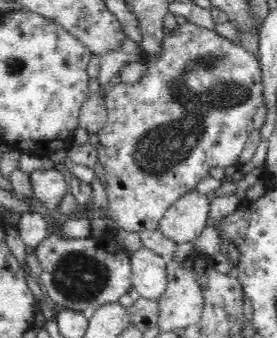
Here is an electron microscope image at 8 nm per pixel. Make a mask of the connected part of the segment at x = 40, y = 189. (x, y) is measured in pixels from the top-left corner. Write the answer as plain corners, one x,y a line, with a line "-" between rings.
61,167
51,170
41,168
32,171
29,176
33,197
39,199
48,210
55,212
69,189
64,170

